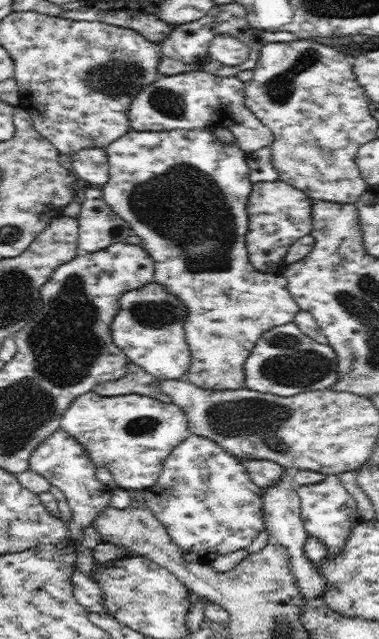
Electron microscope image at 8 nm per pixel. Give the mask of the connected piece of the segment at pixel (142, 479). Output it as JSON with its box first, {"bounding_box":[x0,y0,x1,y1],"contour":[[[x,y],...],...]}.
{"bounding_box":[60,391,190,491],"contour":[[[90,391],[70,404],[60,428],[82,444],[96,468],[110,469],[118,488],[142,491],[158,480],[166,457],[190,436],[186,415],[177,404],[162,403],[150,396],[100,396]]]}

